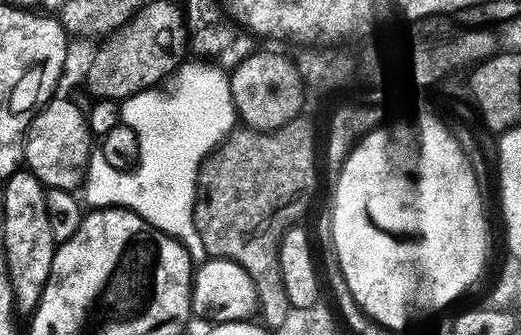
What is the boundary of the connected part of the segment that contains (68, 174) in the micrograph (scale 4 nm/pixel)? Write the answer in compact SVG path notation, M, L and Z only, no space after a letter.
M55 96L35 115L29 124L23 144L26 169L36 174L44 187L52 190L78 191L84 185L87 165L91 162L93 135L87 126L87 115L67 96Z

